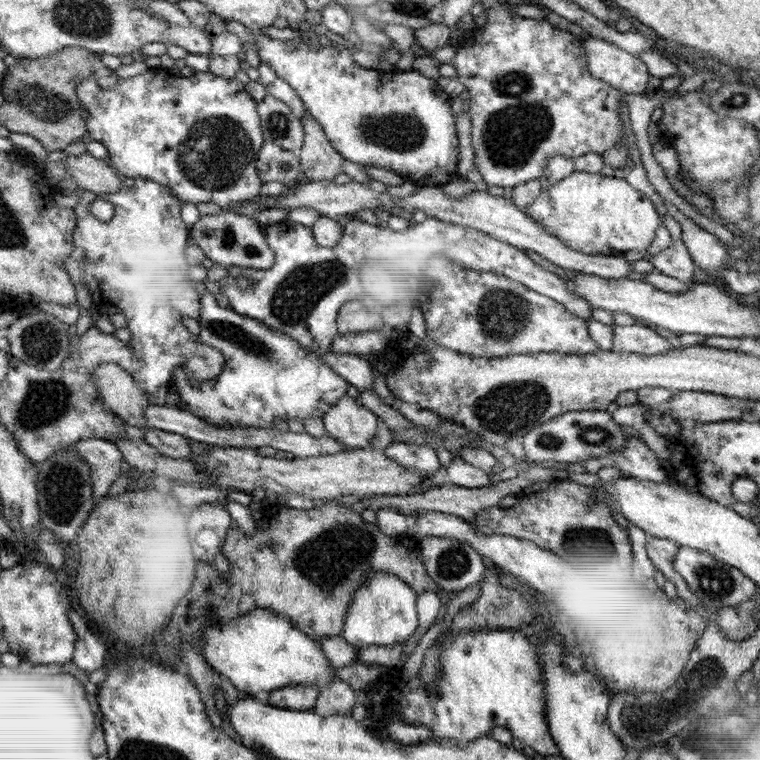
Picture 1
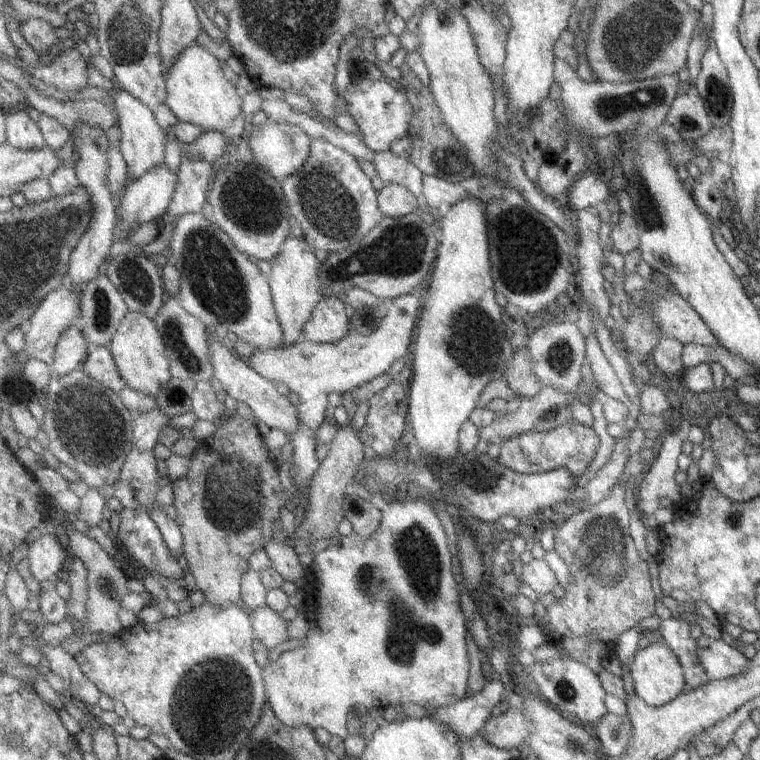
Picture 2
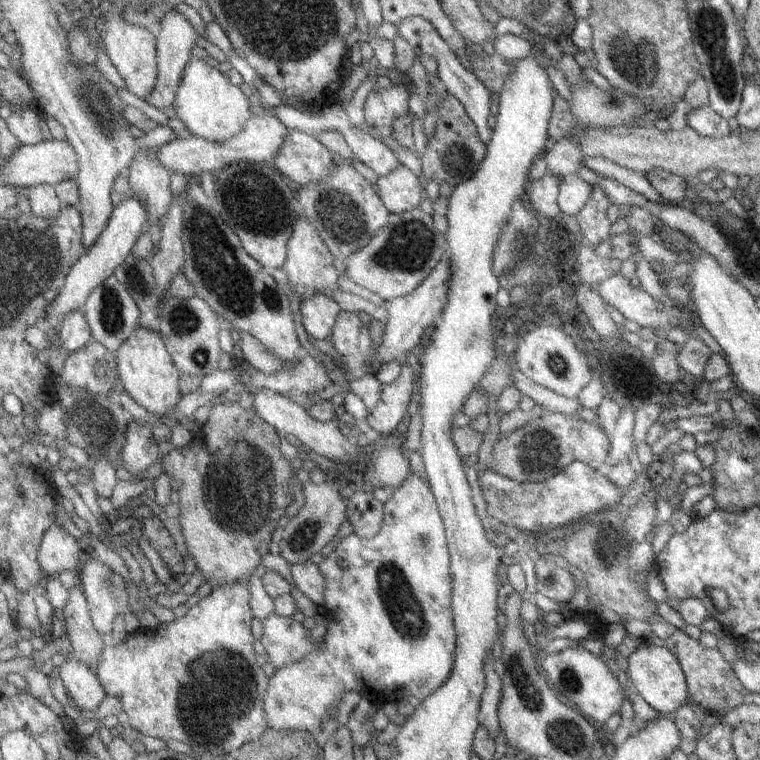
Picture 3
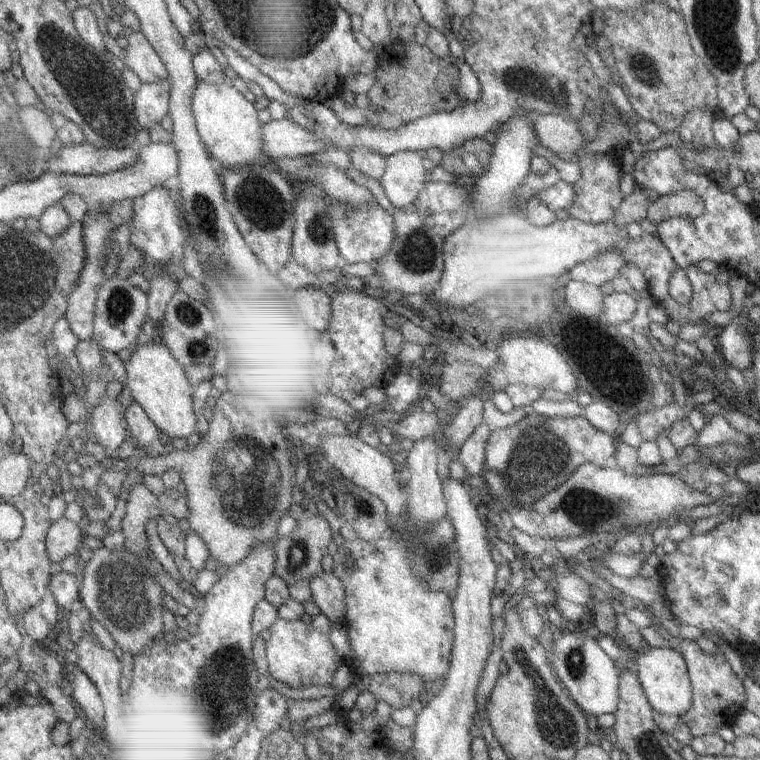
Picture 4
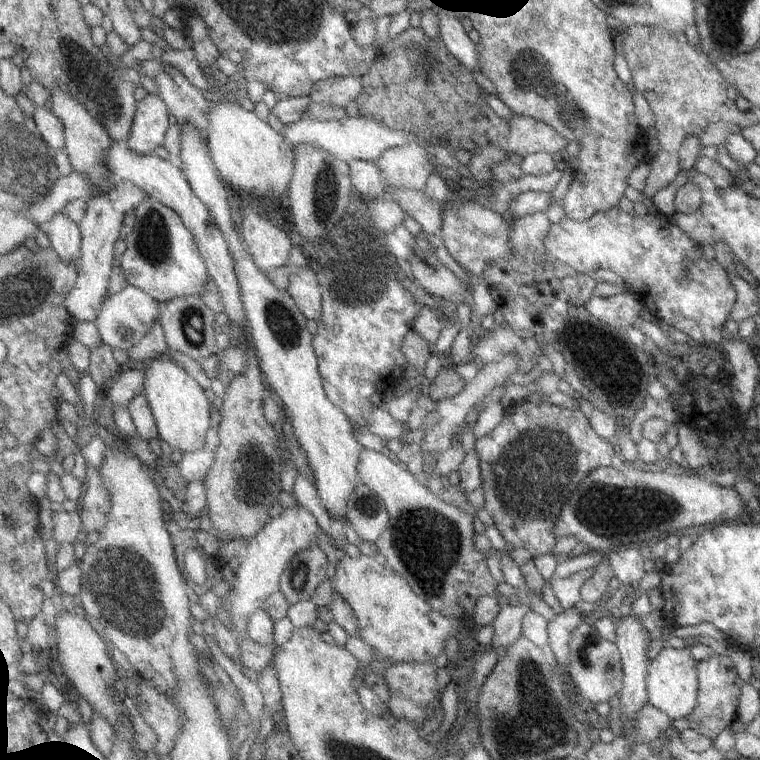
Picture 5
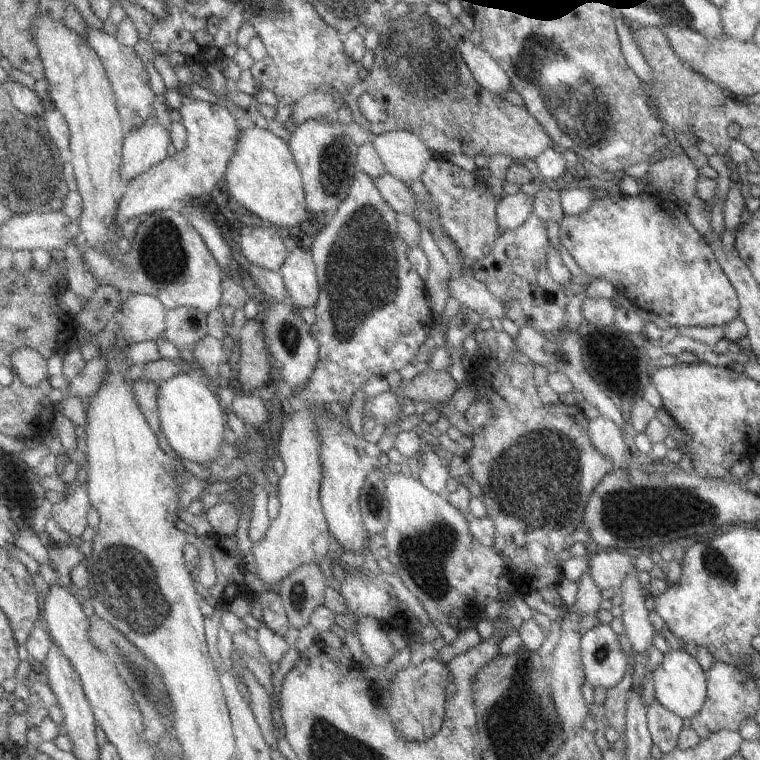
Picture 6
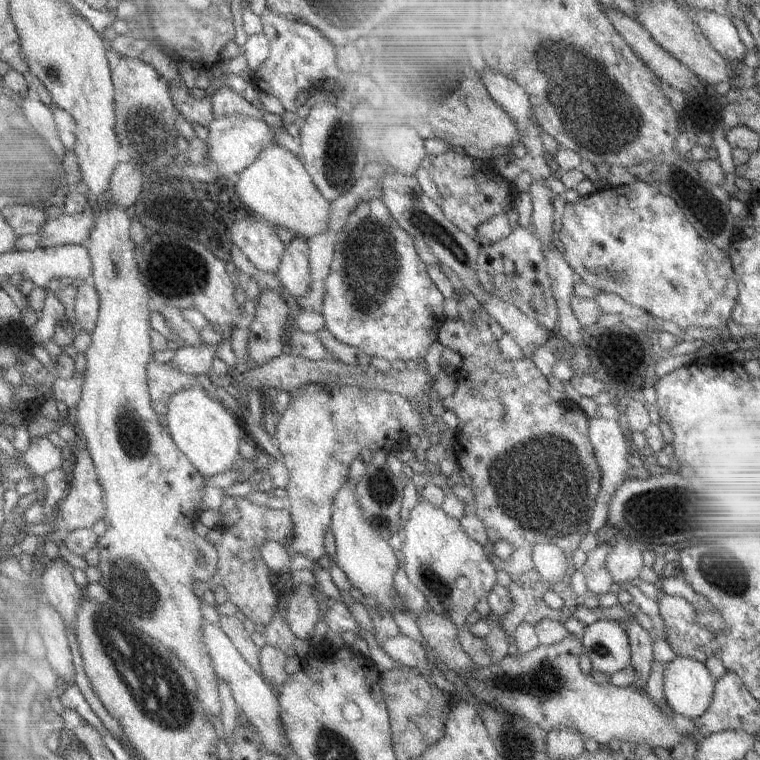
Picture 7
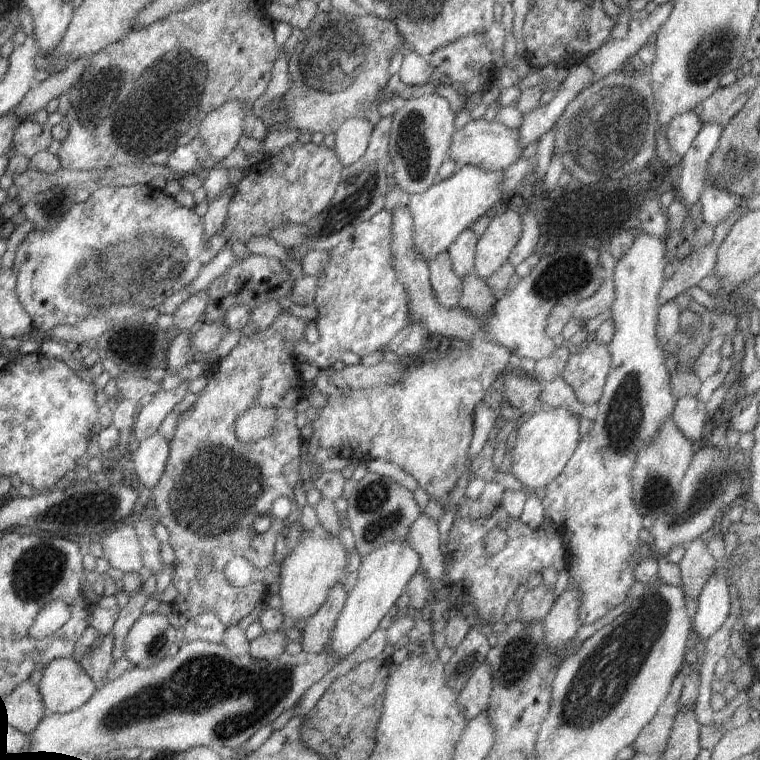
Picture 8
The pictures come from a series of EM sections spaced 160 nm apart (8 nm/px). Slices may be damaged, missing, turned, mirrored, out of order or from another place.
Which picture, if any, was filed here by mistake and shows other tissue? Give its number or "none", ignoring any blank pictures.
1

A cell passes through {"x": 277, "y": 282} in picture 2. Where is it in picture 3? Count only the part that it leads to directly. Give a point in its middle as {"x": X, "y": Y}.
{"x": 310, "y": 270}

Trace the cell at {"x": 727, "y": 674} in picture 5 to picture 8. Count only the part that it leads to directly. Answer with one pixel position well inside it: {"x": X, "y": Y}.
{"x": 23, "y": 709}

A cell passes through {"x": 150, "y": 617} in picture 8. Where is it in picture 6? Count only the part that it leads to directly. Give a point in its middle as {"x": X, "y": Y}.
{"x": 603, "y": 661}

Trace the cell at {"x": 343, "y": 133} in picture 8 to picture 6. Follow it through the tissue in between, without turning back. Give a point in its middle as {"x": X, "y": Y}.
{"x": 404, "y": 157}

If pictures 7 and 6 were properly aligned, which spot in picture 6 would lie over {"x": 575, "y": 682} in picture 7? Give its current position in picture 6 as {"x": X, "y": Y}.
{"x": 575, "y": 682}

